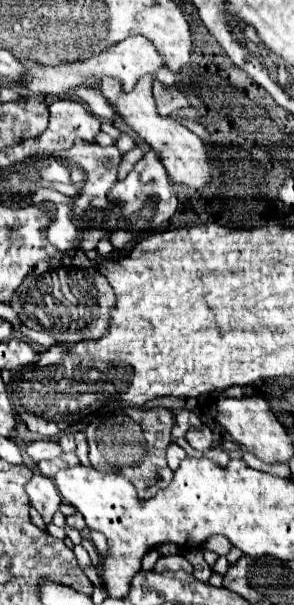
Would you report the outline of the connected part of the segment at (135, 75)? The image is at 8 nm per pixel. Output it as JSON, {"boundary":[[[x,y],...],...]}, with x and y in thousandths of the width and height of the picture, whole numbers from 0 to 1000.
{"boundary":[[[456,58],[435,61],[422,68],[408,68],[401,74],[374,78],[361,88],[327,91],[313,98],[286,98],[286,101],[252,101],[252,104],[211,104],[190,111],[150,111],[143,117],[122,114],[95,114],[75,127],[75,137],[116,150],[116,154],[170,154],[170,157],[238,157],[272,144],[293,147],[320,147],[340,150],[333,140],[333,127],[395,127],[415,134],[415,150],[435,154],[463,134],[490,124],[524,124],[537,121],[537,114],[558,111],[558,94],[551,88],[524,78],[524,71],[510,64],[497,64],[490,58]]]}

